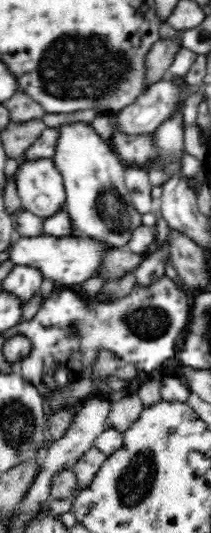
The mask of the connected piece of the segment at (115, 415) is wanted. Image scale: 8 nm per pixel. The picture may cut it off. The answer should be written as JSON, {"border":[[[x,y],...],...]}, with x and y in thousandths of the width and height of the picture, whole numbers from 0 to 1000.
{"border":[[[635,735],[592,741],[564,741],[531,754],[498,786],[502,803],[545,803],[588,812],[621,801],[621,795],[659,782],[687,758],[668,747]]]}

